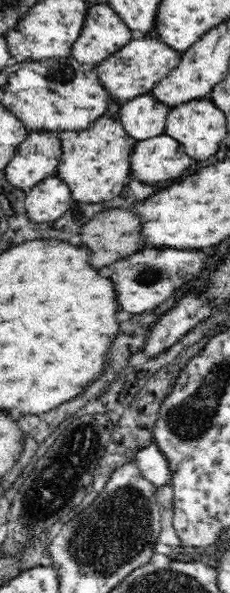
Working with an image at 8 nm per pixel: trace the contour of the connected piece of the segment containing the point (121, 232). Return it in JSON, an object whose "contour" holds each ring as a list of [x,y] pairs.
{"contour":[[[110,209],[94,215],[80,229],[80,241],[90,249],[90,265],[106,267],[112,259],[136,253],[142,247],[136,227],[140,223],[130,211]]]}

